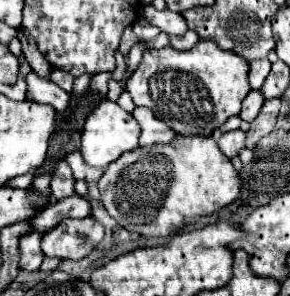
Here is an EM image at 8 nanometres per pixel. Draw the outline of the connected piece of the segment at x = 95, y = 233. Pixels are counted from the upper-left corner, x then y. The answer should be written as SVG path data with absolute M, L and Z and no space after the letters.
M86 216L82 220L66 220L42 236L42 252L46 256L80 260L88 256L104 238L104 226Z

